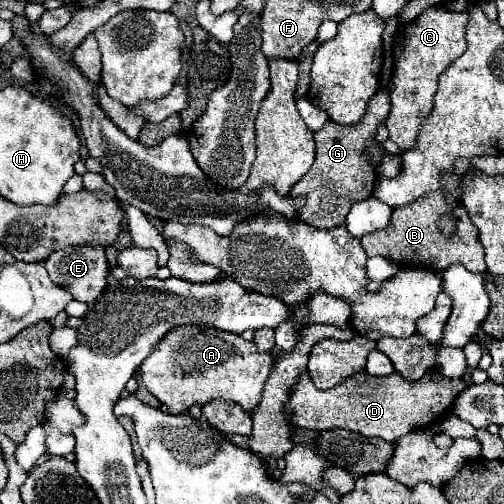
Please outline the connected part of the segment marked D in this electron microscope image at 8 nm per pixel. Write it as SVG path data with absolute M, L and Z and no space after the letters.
M428 369L418 381L406 381L396 371L386 377L372 377L366 371L360 371L332 389L320 391L314 387L308 371L304 371L288 395L286 417L296 427L318 431L348 429L366 437L382 437L396 443L402 435L438 421L452 407L456 395L464 387L462 379L448 379L438 369Z

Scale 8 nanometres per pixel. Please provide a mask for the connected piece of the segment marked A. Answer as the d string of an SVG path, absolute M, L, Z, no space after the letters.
M178 327L170 331L152 355L140 365L142 383L158 397L170 413L184 413L194 403L204 405L212 399L226 399L240 403L244 411L254 411L258 399L262 399L264 383L274 367L272 353L260 353L254 341L246 341L236 333L210 329L210 327Z

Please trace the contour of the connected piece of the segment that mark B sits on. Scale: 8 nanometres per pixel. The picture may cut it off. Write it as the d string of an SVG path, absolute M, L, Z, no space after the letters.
M434 191L430 195L424 195L422 199L416 199L414 203L394 207L392 209L392 219L390 225L384 227L382 231L372 231L370 235L364 235L360 241L368 253L368 257L382 255L398 265L410 265L410 267L430 267L430 269L446 269L452 263L462 263L466 269L472 273L484 273L486 263L484 263L484 247L478 237L478 227L468 217L468 211L460 207L460 225L458 231L452 237L444 237L438 231L438 217L448 211L448 203L444 201L444 193Z

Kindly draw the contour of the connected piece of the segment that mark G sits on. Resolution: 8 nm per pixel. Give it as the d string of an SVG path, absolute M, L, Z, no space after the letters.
M380 89L370 99L366 107L366 115L358 123L354 123L354 127L342 127L328 121L320 131L314 133L316 161L312 163L310 171L290 191L292 197L306 195L308 199L298 219L320 229L338 227L344 225L348 211L356 201L362 201L368 195L372 195L376 183L376 171L362 157L362 151L368 141L368 129L376 129L386 119L386 115L388 115L388 91Z

